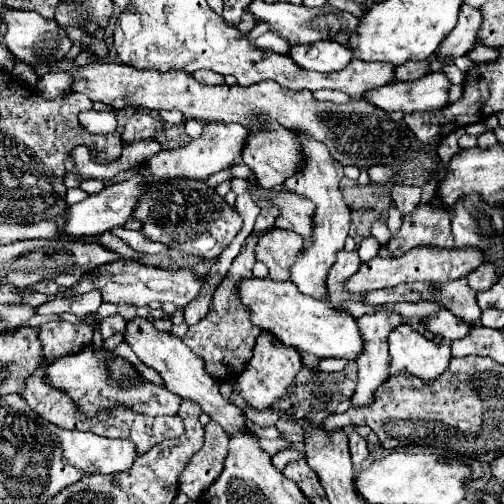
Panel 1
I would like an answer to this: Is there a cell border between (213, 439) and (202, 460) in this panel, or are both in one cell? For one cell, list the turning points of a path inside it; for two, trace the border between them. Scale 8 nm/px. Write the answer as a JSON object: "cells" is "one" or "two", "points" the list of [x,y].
{"cells":"one","points":[[208,450]]}

